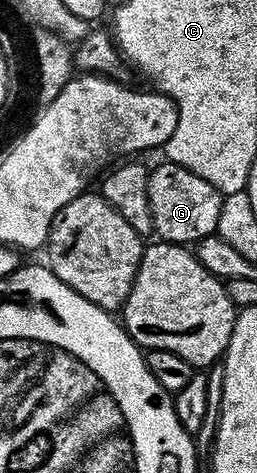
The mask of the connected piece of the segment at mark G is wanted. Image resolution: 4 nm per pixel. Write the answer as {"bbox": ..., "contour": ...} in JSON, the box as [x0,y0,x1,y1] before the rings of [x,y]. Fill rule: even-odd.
{"bbox":[147,161,222,245],"contour":[[[161,161],[149,173],[147,201],[151,205],[151,221],[158,240],[166,243],[195,245],[203,237],[214,234],[219,225],[222,194],[203,177],[183,169],[177,163]]]}

